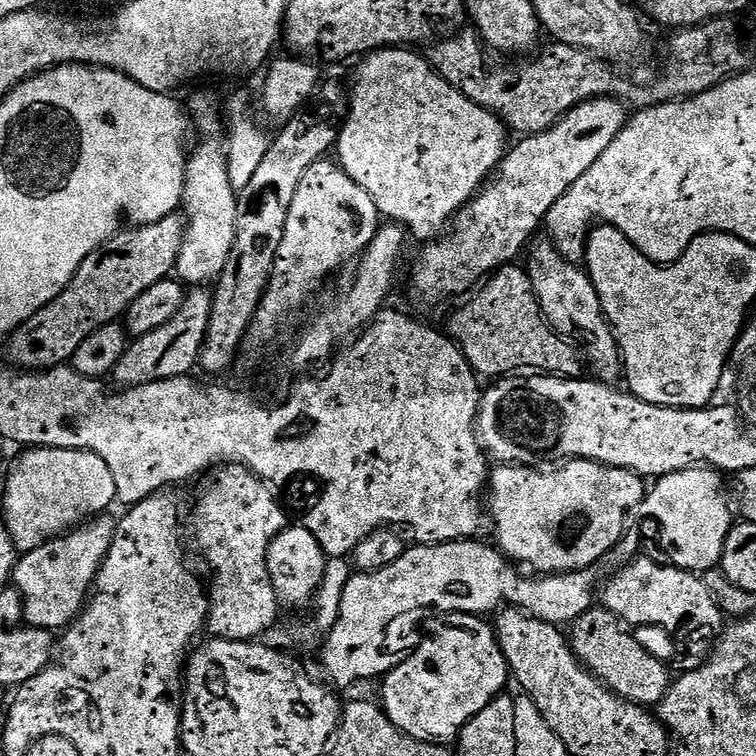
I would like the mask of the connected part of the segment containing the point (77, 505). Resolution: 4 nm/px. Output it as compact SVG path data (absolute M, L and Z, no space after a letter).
M29 448L21 453L4 480L2 520L2 526L10 534L17 553L38 550L38 546L50 542L55 536L62 536L89 518L107 513L108 507L117 503L114 477L106 467L106 462L98 458L98 454L77 448Z

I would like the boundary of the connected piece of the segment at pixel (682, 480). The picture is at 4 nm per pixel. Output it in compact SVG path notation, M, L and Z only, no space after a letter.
M701 466L666 474L653 483L656 484L653 488L651 485L647 489L646 509L648 508L649 518L660 527L660 544L664 547L665 554L669 556L667 559L683 572L703 574L715 569L721 563L724 543L734 525L734 518L732 518L734 508L730 500L728 505L728 500L724 497L724 488L726 492L726 480L725 484L724 480L725 477L715 468Z

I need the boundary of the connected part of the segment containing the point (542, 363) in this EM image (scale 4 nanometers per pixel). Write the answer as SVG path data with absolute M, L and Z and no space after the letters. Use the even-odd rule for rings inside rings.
M505 266L498 268L493 275L487 277L483 287L467 301L469 304L465 308L458 309L453 314L447 331L455 340L456 345L463 350L468 364L477 377L507 378L513 374L523 373L525 370L531 370L536 374L551 374L569 378L583 377L586 372L586 364L581 353L579 351L576 353L572 349L575 347L548 325L548 319L544 317L544 312L540 308L538 298L532 289L531 278L528 277L528 273L523 267L516 267Z

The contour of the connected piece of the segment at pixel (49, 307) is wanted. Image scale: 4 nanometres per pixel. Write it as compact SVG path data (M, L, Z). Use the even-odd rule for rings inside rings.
M173 214L153 224L128 226L106 241L82 262L80 270L70 278L70 286L54 298L34 318L18 325L6 341L8 360L20 370L43 370L67 365L74 350L107 324L117 323L129 306L150 290L150 286L169 279L175 273L178 254L182 250L186 220Z

